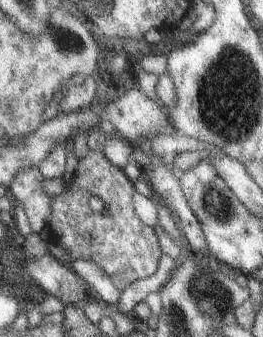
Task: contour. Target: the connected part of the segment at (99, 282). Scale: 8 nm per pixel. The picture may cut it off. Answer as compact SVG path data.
M73 260L69 267L76 275L97 293L97 299L114 305L119 297L120 291L115 289L111 280L93 263L87 260Z

